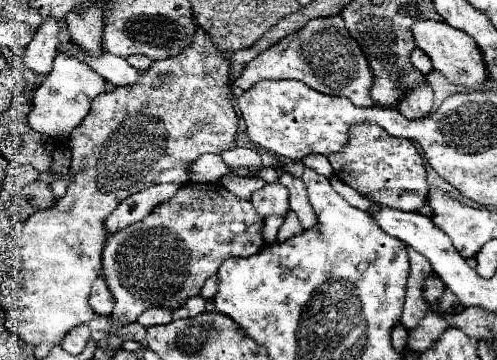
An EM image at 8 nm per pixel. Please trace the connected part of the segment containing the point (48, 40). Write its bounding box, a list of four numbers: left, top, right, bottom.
[23,19,59,75]

